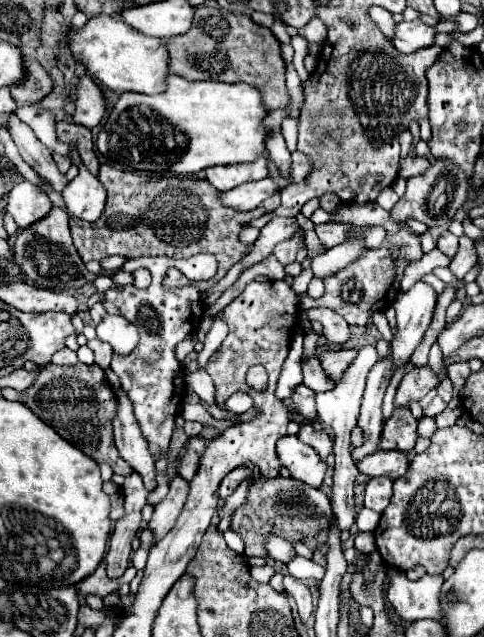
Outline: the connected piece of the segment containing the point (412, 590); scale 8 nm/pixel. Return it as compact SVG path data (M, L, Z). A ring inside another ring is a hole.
M387 569L387 575L391 579L387 601L403 621L417 621L425 617L443 619L439 593L445 579L441 575L425 575L417 581L409 581L403 573L395 573L395 569Z

